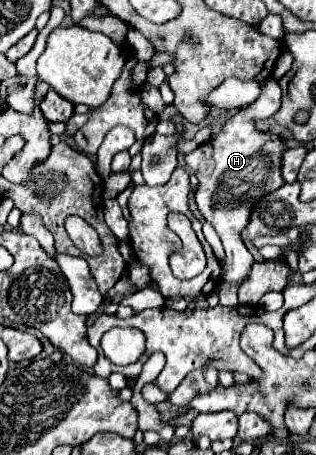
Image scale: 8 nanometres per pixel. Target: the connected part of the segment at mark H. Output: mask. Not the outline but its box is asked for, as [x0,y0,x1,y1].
[185,77,285,285]

